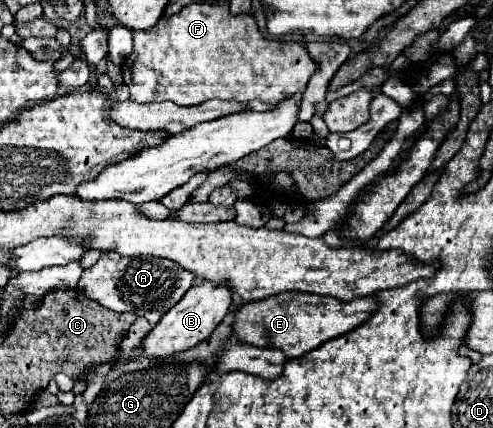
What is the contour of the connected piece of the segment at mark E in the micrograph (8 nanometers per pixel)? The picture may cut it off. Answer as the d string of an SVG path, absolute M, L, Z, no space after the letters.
M287 292L259 302L243 304L235 312L233 330L239 342L253 344L257 348L279 348L285 352L287 358L299 358L319 348L323 342L355 330L357 326L367 322L369 316L377 312L377 308L379 308L377 296L365 296L365 298L355 298L351 302L341 302L331 296Z

